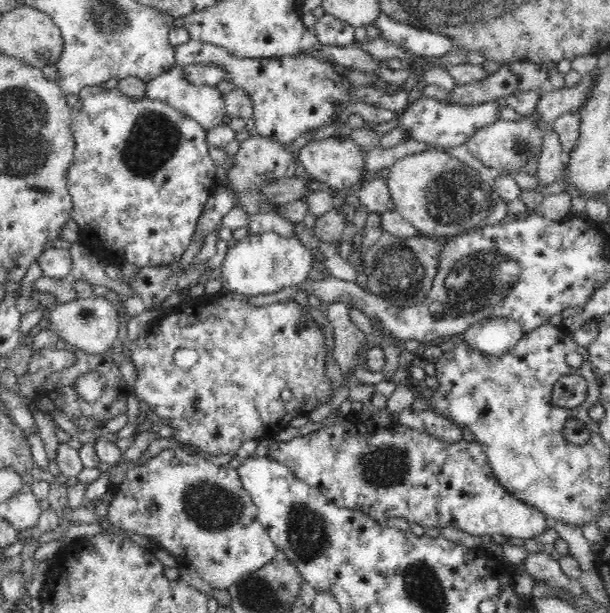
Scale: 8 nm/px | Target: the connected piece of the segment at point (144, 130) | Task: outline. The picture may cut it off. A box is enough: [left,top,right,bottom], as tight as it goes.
[67,86,216,268]

